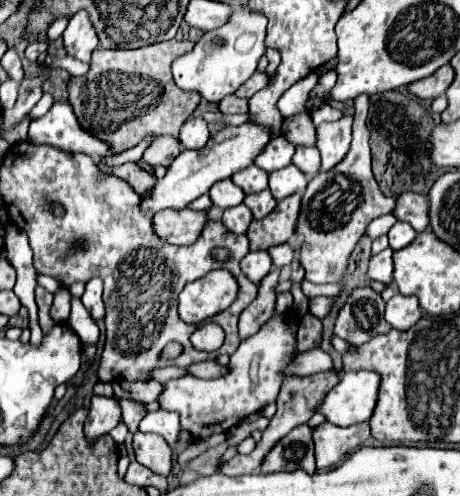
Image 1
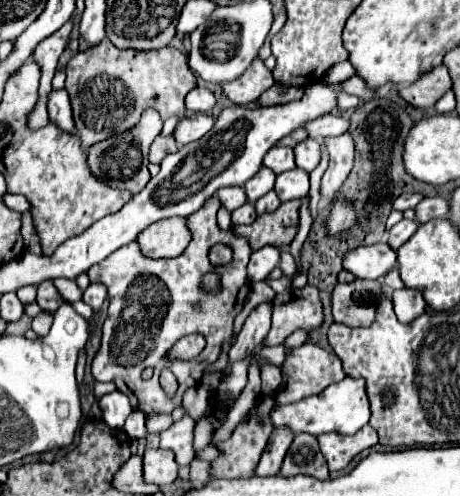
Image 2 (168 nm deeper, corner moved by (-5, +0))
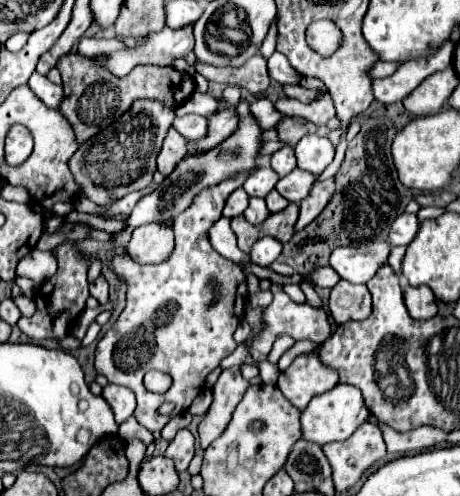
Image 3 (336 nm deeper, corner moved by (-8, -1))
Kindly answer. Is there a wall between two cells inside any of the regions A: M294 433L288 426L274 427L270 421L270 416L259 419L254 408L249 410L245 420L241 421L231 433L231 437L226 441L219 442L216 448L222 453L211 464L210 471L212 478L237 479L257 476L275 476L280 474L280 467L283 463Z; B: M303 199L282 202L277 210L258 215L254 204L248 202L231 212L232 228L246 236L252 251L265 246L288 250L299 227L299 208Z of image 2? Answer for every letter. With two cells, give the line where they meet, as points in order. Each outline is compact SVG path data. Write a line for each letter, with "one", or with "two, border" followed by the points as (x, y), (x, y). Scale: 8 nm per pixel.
A: two, border (274, 427), (254, 466), (254, 473)
B: two, border (258, 215), (248, 224), (232, 225)

